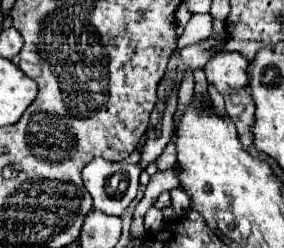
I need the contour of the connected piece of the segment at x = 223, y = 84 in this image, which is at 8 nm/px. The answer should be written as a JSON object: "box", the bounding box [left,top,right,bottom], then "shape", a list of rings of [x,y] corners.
{"box":[204,52,246,96],"shape":[[[226,52],[216,54],[210,58],[210,62],[204,66],[206,80],[210,86],[214,86],[222,96],[236,92],[246,86],[246,60],[238,52]]]}

